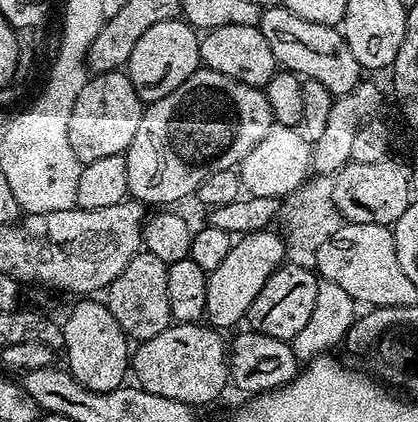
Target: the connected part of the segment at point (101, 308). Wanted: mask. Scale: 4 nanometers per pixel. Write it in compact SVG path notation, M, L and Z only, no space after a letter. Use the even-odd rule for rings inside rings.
M81 299L77 306L66 315L61 325L69 374L83 387L96 393L122 388L126 384L125 373L131 369L131 341L123 327L111 315L108 305L101 299Z

